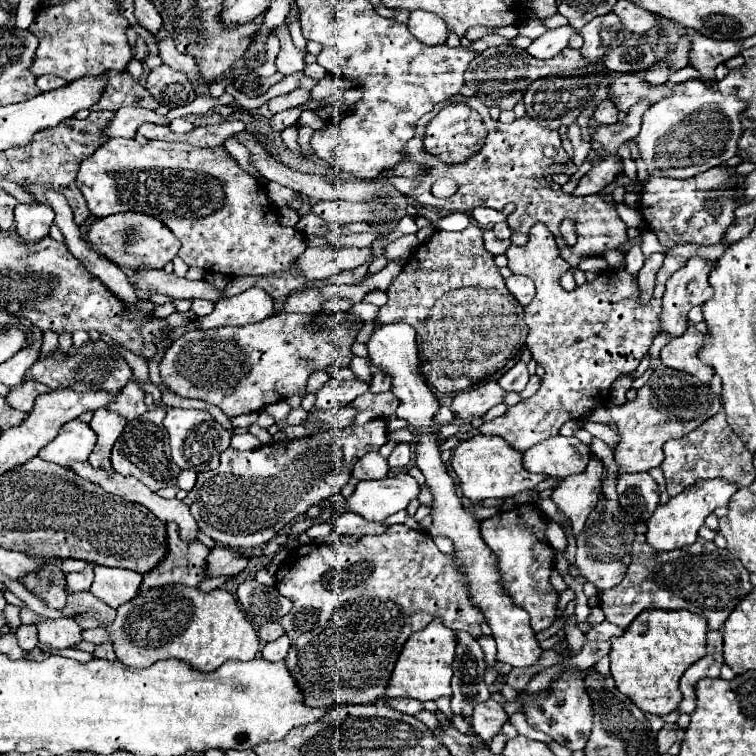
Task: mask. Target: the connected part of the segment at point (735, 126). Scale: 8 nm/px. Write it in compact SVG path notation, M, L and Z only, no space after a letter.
M688 80L684 86L676 86L674 96L652 104L644 112L642 130L634 138L648 176L690 178L736 156L736 142L742 134L738 120L742 108L746 108L746 104L736 96L722 96L716 88L698 80Z

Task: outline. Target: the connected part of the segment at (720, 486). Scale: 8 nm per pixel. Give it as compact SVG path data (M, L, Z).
M714 478L714 480L698 480L690 488L682 490L678 496L670 498L666 504L660 504L652 518L646 522L648 532L646 532L646 542L656 548L656 550L676 550L684 548L696 542L698 530L704 524L704 518L714 512L718 506L726 506L730 502L730 496L738 488L726 480Z

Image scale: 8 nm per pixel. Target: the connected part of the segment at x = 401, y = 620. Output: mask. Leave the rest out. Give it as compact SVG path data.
M392 524L384 534L362 536L356 546L340 542L304 544L280 564L276 588L294 602L280 624L292 642L286 668L304 694L306 706L334 708L336 704L378 704L384 698L404 642L410 634L426 628L434 618L442 618L450 630L466 630L474 638L482 634L482 612L470 604L466 576L456 566L456 556L442 554L428 532L412 530L406 524Z

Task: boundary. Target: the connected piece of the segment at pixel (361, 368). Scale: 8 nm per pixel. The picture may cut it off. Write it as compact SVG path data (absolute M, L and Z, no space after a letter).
M352 358L350 362L350 370L364 382L370 382L372 378L372 370L370 370L370 364L366 358Z

